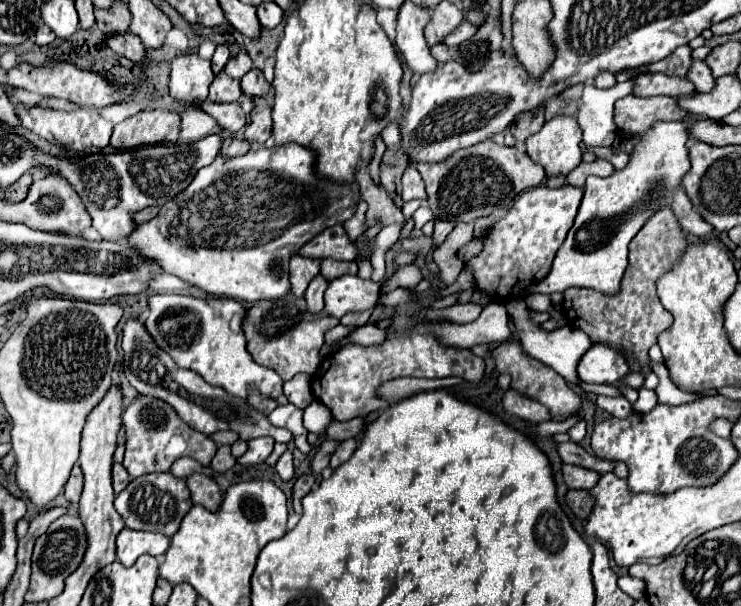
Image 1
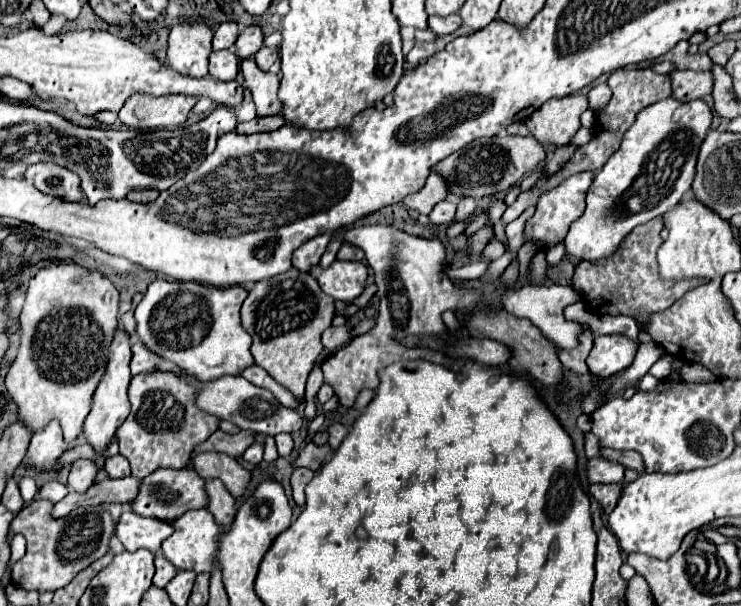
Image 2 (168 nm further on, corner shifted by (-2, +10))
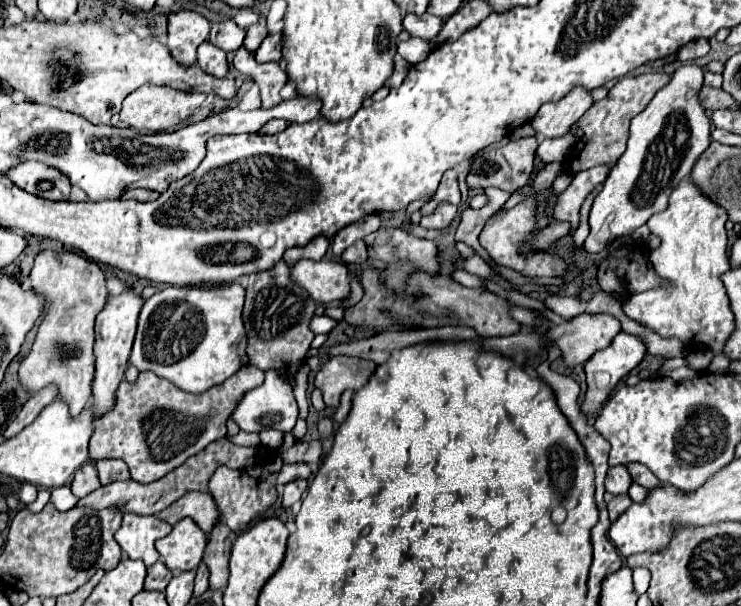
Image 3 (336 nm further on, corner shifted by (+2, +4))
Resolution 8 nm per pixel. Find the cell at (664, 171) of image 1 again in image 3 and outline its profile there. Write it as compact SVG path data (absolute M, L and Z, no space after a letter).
M685 64L675 70L669 84L655 94L649 106L631 120L627 150L611 168L603 182L603 190L589 212L591 232L585 240L587 252L601 252L615 238L631 236L635 228L667 208L673 188L691 174L697 158L711 142L711 120L697 98L701 86L703 68L697 64Z

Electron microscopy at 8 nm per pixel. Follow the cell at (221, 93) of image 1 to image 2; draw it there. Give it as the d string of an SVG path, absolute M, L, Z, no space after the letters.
M231 50L213 52L209 58L209 74L217 80L235 80L239 72L239 58Z

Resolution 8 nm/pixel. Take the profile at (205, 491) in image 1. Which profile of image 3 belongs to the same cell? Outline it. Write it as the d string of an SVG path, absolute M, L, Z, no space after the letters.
M219 522L207 542L205 548L205 556L203 562L209 566L211 572L211 590L223 590L227 586L227 578L229 578L229 550L231 550L231 530Z

